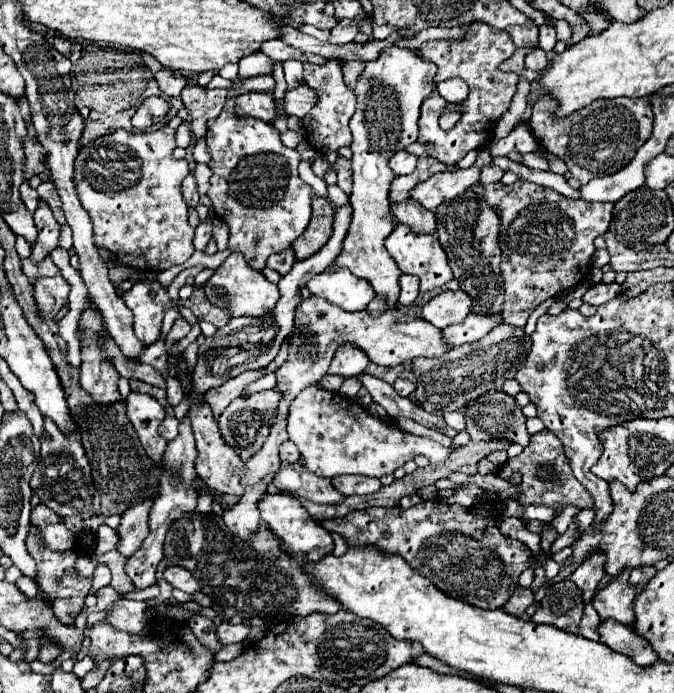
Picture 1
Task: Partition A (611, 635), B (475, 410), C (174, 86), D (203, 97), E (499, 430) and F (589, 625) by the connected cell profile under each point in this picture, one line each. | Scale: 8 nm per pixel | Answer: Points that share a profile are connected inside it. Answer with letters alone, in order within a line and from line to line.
A
B E
C
D
F

